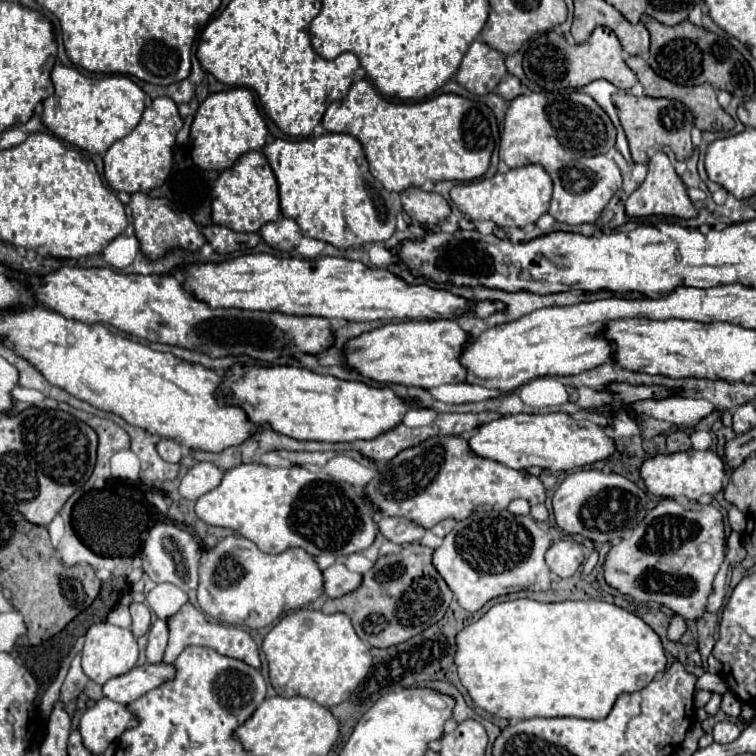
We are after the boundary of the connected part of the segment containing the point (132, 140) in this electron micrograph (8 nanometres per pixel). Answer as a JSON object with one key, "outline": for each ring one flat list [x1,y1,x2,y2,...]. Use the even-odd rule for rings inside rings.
{"outline":[[156,97,152,105,144,111,142,121,136,125,136,129,118,139,104,155,104,177,110,183,114,191,150,191,160,187,170,169,172,169,172,149,176,143,176,133,182,127,182,117,178,113,176,103,170,97]]}

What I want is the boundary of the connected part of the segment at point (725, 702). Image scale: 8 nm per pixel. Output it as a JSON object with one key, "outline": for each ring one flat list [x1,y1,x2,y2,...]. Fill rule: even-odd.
{"outline":[[726,691,726,693,722,695,722,711,728,713,728,715,736,715,736,719,738,719,740,723,746,723,746,721,740,717,740,701,738,701,738,697,736,697,732,691]]}

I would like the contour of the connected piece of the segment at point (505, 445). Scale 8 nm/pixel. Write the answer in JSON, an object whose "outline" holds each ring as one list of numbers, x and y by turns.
{"outline":[[566,413,504,415,490,423,478,425,476,433,468,439,468,447,476,457,492,459,518,471,532,465,548,471,570,471,606,459,614,453,614,443,604,433,604,427,586,419,574,421]]}

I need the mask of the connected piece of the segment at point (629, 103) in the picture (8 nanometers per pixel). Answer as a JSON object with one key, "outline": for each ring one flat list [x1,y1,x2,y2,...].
{"outline":[[618,91,612,97,620,123,626,131,632,159,636,163,648,163,648,151,654,145,670,145,676,159,688,159,692,155,692,141,690,141,690,129,692,129,692,113,690,109,674,99,654,99,654,97,634,97,626,91]]}

